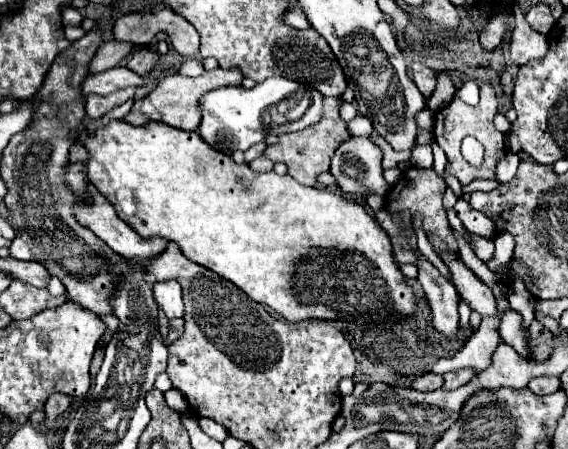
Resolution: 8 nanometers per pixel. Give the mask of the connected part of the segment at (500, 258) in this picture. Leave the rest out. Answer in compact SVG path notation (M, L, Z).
M499 232L493 242L495 242L495 256L487 264L491 270L501 268L503 264L507 264L513 258L513 248L515 248L515 238L509 232Z

